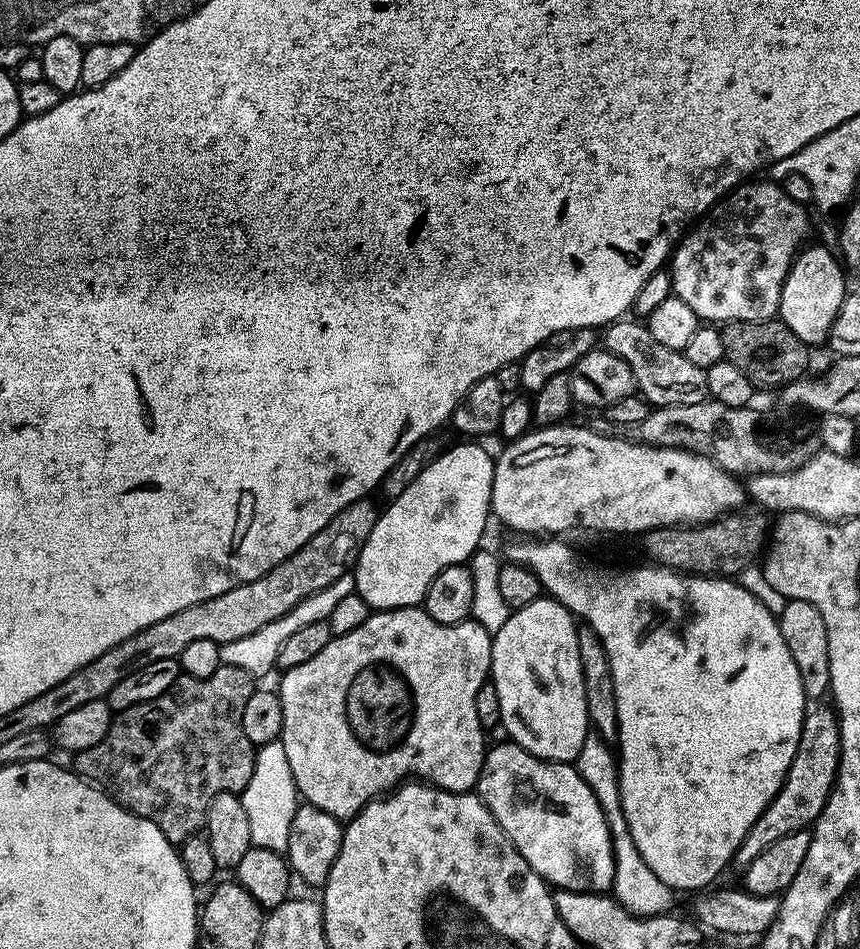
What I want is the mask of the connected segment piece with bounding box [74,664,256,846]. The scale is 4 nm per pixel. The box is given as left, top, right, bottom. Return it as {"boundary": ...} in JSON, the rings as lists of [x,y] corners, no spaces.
{"boundary":[[[221,664],[210,678],[182,674],[166,694],[158,694],[158,698],[150,702],[115,713],[106,738],[90,746],[90,750],[75,753],[74,771],[107,792],[123,808],[154,822],[171,844],[179,846],[188,836],[197,835],[203,829],[208,807],[215,796],[223,792],[243,792],[250,782],[250,774],[254,774],[256,748],[242,730],[242,709],[253,691],[254,677],[246,670],[238,670],[238,666]]]}

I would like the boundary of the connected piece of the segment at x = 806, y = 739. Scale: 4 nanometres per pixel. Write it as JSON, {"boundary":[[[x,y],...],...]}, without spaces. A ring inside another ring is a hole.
{"boundary":[[[831,707],[816,708],[813,712],[811,709],[805,715],[798,750],[794,754],[784,784],[770,802],[770,806],[762,810],[758,822],[750,826],[746,838],[736,851],[735,867],[738,866],[737,869],[740,870],[747,868],[748,864],[754,862],[754,858],[758,858],[758,854],[762,854],[762,850],[766,850],[766,846],[774,846],[778,838],[786,838],[795,832],[805,831],[815,824],[836,784],[836,771],[839,765],[840,722],[836,719],[835,711]]]}

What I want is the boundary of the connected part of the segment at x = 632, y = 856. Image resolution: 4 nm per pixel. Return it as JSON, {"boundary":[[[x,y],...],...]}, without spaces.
{"boundary":[[[590,734],[582,742],[582,750],[578,750],[574,767],[576,773],[586,782],[586,786],[590,786],[590,790],[594,790],[594,798],[598,798],[598,802],[602,806],[608,829],[612,835],[612,853],[616,863],[616,873],[611,891],[624,909],[634,913],[635,916],[663,916],[673,911],[672,896],[674,896],[674,892],[673,889],[666,886],[666,882],[662,882],[662,878],[658,878],[658,874],[654,874],[654,870],[650,870],[650,866],[646,866],[646,858],[642,858],[642,854],[638,854],[638,846],[634,846],[634,838],[630,838],[630,830],[624,817],[622,798],[620,797],[618,756],[613,749],[611,752],[608,748],[611,747],[603,738]]]}

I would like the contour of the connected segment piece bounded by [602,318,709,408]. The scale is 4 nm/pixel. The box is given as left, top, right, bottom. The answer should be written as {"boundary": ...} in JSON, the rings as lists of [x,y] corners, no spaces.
{"boundary":[[[621,318],[613,320],[603,332],[604,351],[618,354],[618,358],[622,358],[626,366],[630,366],[630,374],[634,374],[636,391],[649,405],[657,408],[691,406],[709,399],[705,369],[694,366],[694,362],[690,362],[690,358],[686,358],[683,351],[670,350],[670,346],[662,346],[662,342],[658,342],[658,338],[650,334],[647,323],[636,318]]]}

